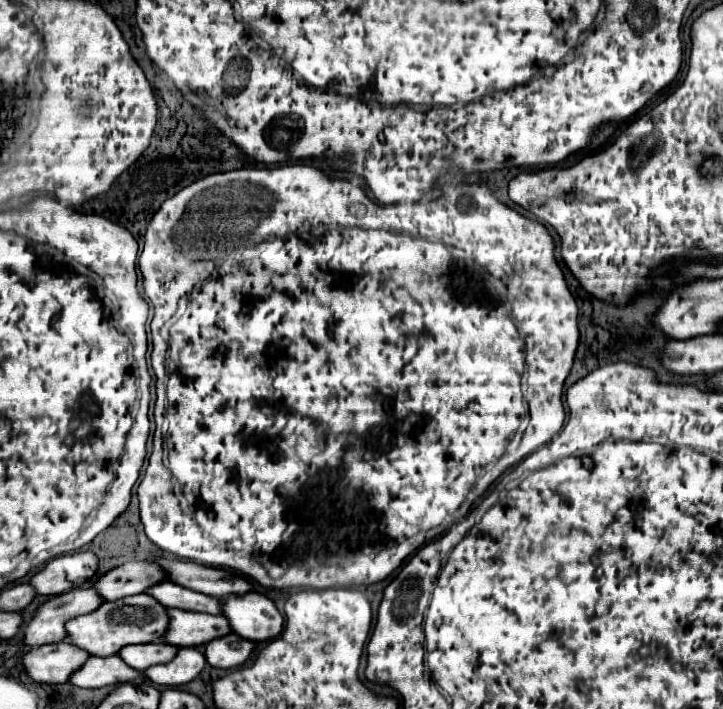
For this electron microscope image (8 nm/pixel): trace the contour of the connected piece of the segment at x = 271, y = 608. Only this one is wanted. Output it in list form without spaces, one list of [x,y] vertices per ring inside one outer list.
[[[259,592],[225,598],[223,616],[227,616],[235,634],[253,642],[273,640],[283,630],[281,612],[273,600]]]

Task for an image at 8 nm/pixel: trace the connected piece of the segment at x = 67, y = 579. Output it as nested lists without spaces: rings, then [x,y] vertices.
[[[75,552],[67,556],[57,556],[41,568],[31,584],[37,588],[37,594],[57,596],[87,584],[97,572],[99,560],[93,552]]]

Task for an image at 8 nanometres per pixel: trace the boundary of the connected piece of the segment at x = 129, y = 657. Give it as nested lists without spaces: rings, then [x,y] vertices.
[[[153,642],[153,644],[135,644],[125,646],[119,656],[135,670],[143,672],[153,664],[171,662],[177,656],[179,646],[169,646],[167,642]]]

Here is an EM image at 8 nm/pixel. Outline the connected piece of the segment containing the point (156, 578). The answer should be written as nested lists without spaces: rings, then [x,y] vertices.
[[[125,562],[109,570],[95,582],[95,588],[105,600],[117,600],[133,594],[145,592],[149,586],[157,586],[167,582],[165,568],[157,562]]]

